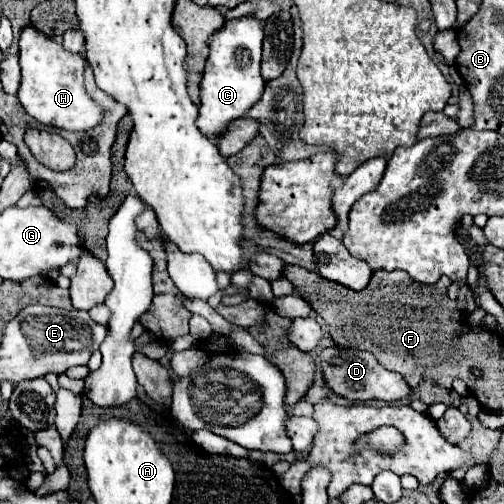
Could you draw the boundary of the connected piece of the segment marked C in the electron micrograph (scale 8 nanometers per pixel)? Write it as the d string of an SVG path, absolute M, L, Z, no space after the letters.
M242 17L230 19L226 25L210 39L210 55L206 61L204 77L200 83L200 115L198 115L198 129L208 137L216 139L234 119L246 117L256 101L260 101L264 93L264 77L260 73L260 59L262 59L262 39L264 31L256 17Z

